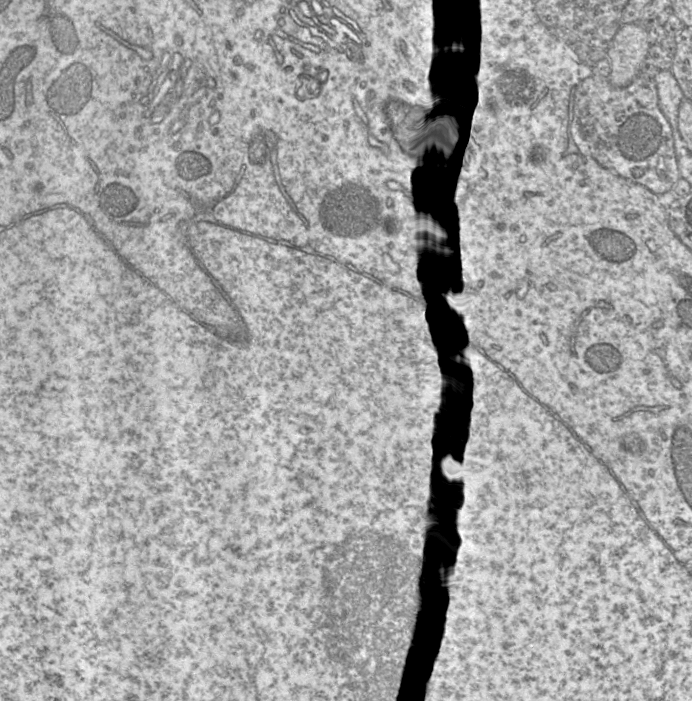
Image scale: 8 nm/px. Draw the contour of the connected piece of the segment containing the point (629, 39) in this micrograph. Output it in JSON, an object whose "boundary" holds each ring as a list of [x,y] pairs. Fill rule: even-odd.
{"boundary":[[[638,23],[621,25],[606,49],[611,62],[609,82],[617,88],[629,85],[638,75],[650,47],[645,28]]]}

